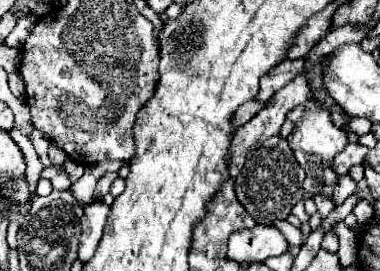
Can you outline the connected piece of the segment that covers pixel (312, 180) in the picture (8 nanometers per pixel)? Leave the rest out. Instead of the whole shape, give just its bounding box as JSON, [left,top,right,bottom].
[287,101,347,197]

